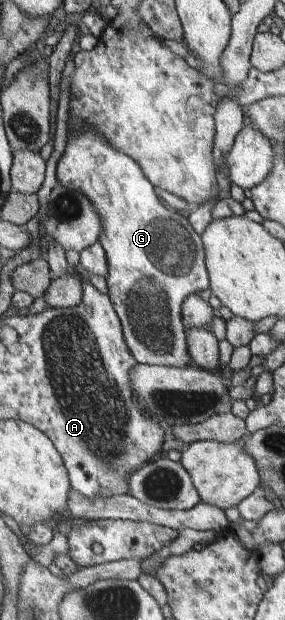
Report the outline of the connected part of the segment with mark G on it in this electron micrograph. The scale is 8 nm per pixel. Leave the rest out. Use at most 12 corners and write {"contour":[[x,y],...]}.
{"contour":[[70,131],[57,183],[102,218],[109,296],[138,364],[193,364],[203,237],[135,159]]}

